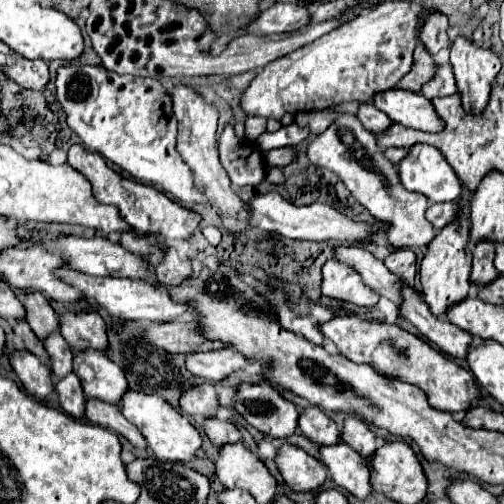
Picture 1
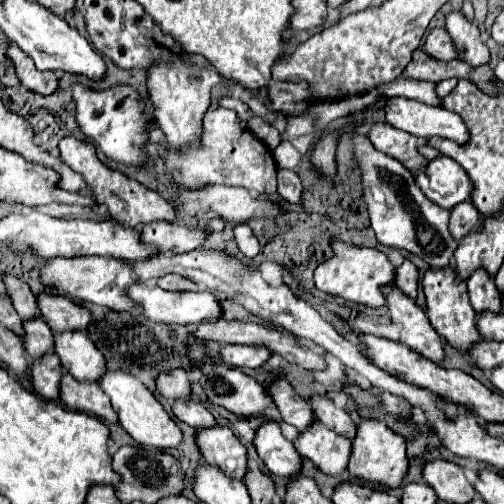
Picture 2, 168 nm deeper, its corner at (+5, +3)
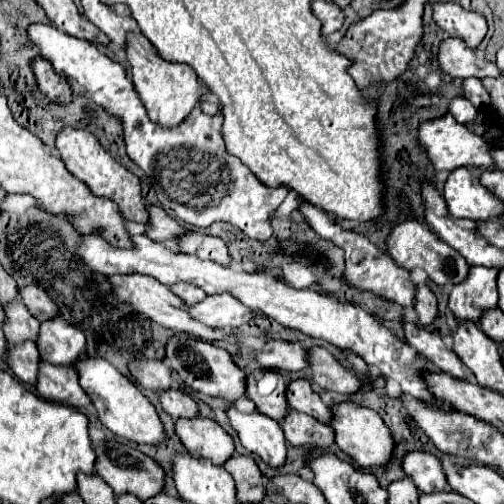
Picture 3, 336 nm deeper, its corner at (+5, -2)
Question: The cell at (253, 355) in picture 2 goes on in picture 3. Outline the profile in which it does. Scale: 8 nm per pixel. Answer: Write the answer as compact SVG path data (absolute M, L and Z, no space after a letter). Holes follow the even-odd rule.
M291 341L265 343L265 347L255 353L255 361L263 369L277 369L277 371L299 371L307 367L305 347L301 343Z

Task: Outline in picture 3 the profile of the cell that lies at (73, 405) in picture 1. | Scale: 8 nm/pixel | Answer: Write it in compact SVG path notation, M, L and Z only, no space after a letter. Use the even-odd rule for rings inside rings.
M25 341L21 345L9 347L7 363L23 383L27 383L31 387L37 385L37 373L39 373L41 355L37 353L37 345L33 341Z

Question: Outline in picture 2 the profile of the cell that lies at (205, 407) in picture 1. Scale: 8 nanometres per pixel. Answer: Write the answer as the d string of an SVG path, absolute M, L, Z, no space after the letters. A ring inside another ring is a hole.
M171 368L157 374L157 392L169 400L187 398L191 394L189 378L183 368Z

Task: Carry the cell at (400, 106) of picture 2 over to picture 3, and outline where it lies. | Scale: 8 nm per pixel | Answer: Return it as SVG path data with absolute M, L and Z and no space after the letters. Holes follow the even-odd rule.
M453 115L437 117L437 121L421 121L421 129L417 135L417 141L421 149L427 153L431 165L439 171L453 171L457 167L467 167L467 165L479 165L483 169L493 169L493 159L489 155L489 145L483 137L471 133L465 125L457 123Z

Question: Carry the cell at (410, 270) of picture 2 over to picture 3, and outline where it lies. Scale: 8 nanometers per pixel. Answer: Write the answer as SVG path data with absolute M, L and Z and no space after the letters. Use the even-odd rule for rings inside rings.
M425 283L415 285L415 289L417 289L417 293L415 293L415 311L417 311L419 323L429 325L437 315L437 299Z

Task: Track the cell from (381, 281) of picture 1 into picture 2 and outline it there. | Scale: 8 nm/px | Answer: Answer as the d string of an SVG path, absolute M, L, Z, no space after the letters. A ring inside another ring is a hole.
M385 288L385 298L389 306L389 316L393 324L401 324L401 342L419 352L421 356L441 362L445 358L441 336L435 332L435 328L429 324L429 318L425 312L407 298L399 288Z

